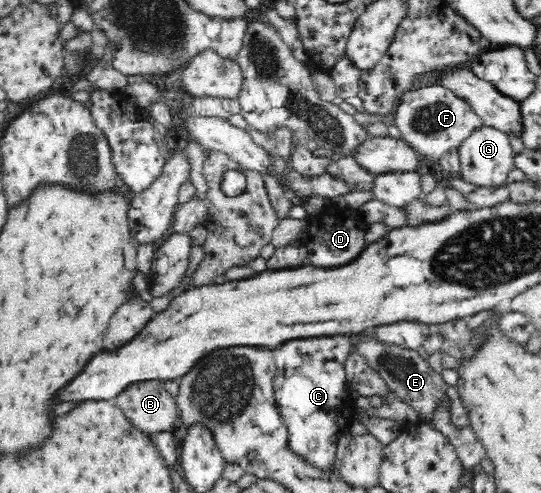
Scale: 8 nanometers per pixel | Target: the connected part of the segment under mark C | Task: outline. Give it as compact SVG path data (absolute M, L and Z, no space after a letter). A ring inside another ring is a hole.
M348 335L299 338L283 342L279 348L274 349L278 371L274 378L274 397L280 418L287 425L289 445L293 451L321 469L334 470L337 442L348 432L350 418L355 409L353 403L349 402L351 392L347 388L348 382L343 369L345 358L352 349L353 345Z

